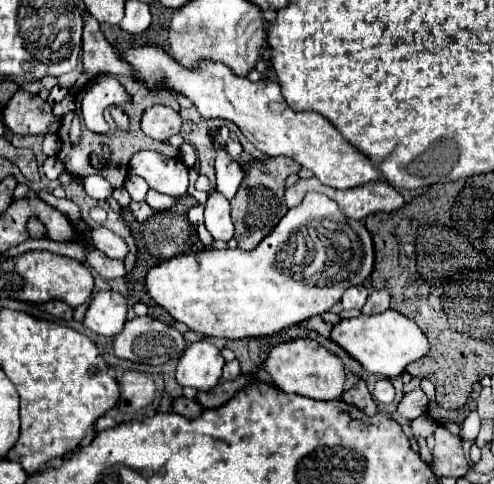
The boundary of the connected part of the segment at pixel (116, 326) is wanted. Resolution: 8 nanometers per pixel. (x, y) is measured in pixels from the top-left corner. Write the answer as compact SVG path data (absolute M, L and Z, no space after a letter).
M99 290L85 312L83 326L101 336L115 336L125 324L127 302L121 294L111 290Z

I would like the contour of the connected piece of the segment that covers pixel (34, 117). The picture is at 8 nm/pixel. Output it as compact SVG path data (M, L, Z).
M17 90L3 110L3 122L13 134L49 134L51 126L59 122L49 102L37 94Z

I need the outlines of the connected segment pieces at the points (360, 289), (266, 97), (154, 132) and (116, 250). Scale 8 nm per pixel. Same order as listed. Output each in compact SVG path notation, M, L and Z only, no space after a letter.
M349 286L345 292L343 292L343 298L341 298L341 304L345 310L351 310L351 308L357 308L361 310L365 300L367 300L367 290L365 286Z
M151 44L119 48L117 54L135 70L137 82L149 92L169 90L189 98L203 118L225 118L235 122L259 152L267 156L295 158L331 188L355 188L371 180L381 180L381 172L373 168L361 152L349 146L349 142L345 142L323 116L317 112L293 112L283 100L275 80L265 78L251 82L249 78L233 74L229 66L211 60L201 60L195 68L185 68L163 48Z
M153 106L145 110L143 120L141 120L141 130L153 140L167 142L171 136L179 134L181 116L169 106Z
M97 228L93 232L93 242L95 242L95 248L99 248L109 258L121 258L123 260L127 250L129 250L127 244L107 228Z

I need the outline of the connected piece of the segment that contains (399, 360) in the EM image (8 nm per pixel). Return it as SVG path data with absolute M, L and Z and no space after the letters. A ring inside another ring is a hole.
M391 308L381 314L361 314L357 318L341 320L339 324L335 324L331 338L339 346L343 346L355 360L359 360L367 372L381 374L387 378L403 374L407 364L421 360L429 354L429 338L425 336L425 332L413 320Z

